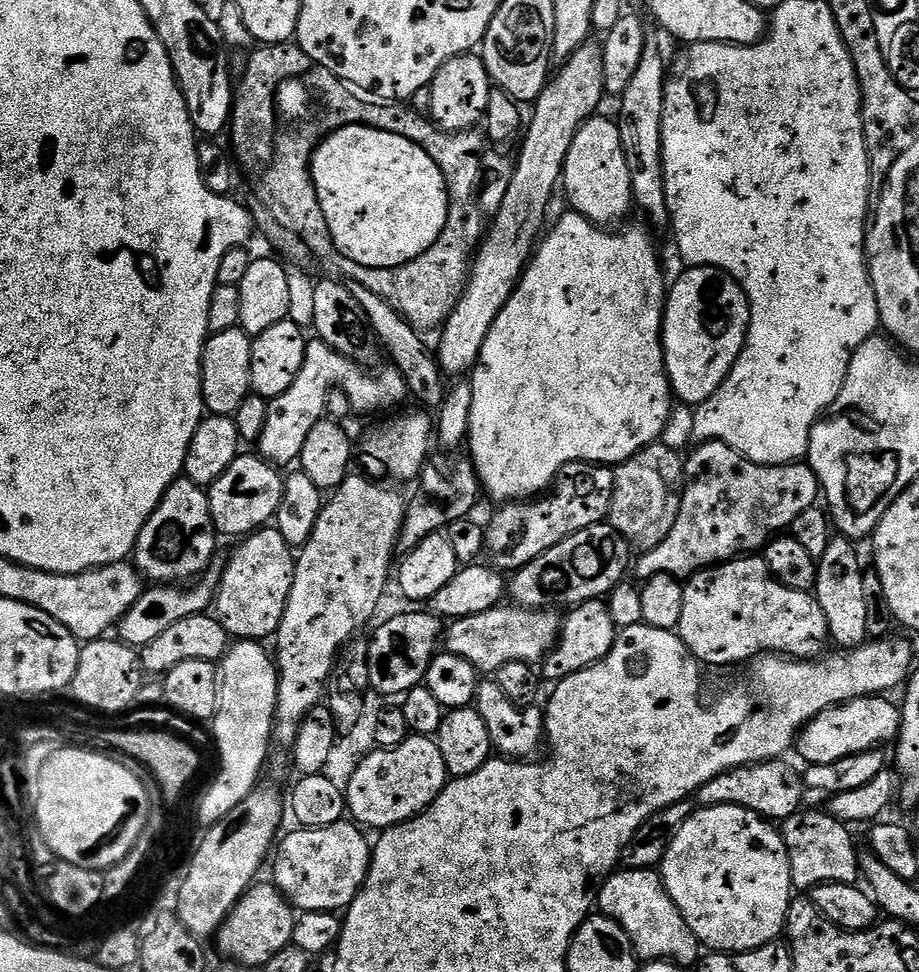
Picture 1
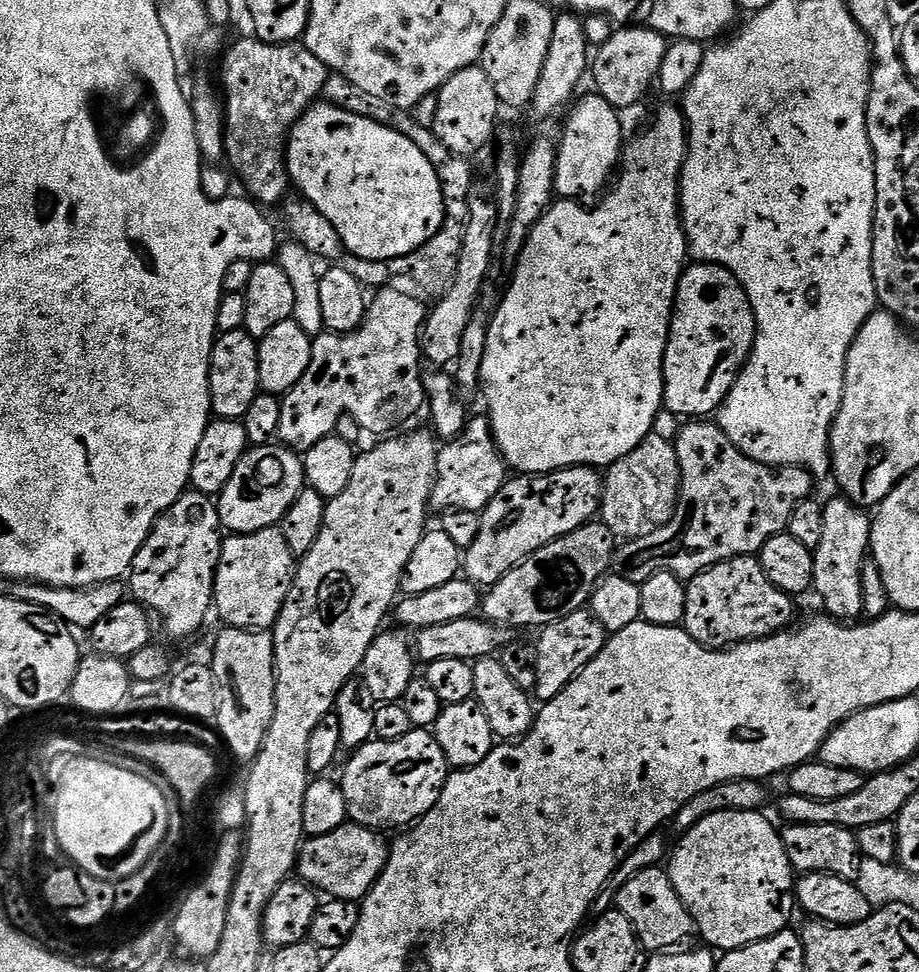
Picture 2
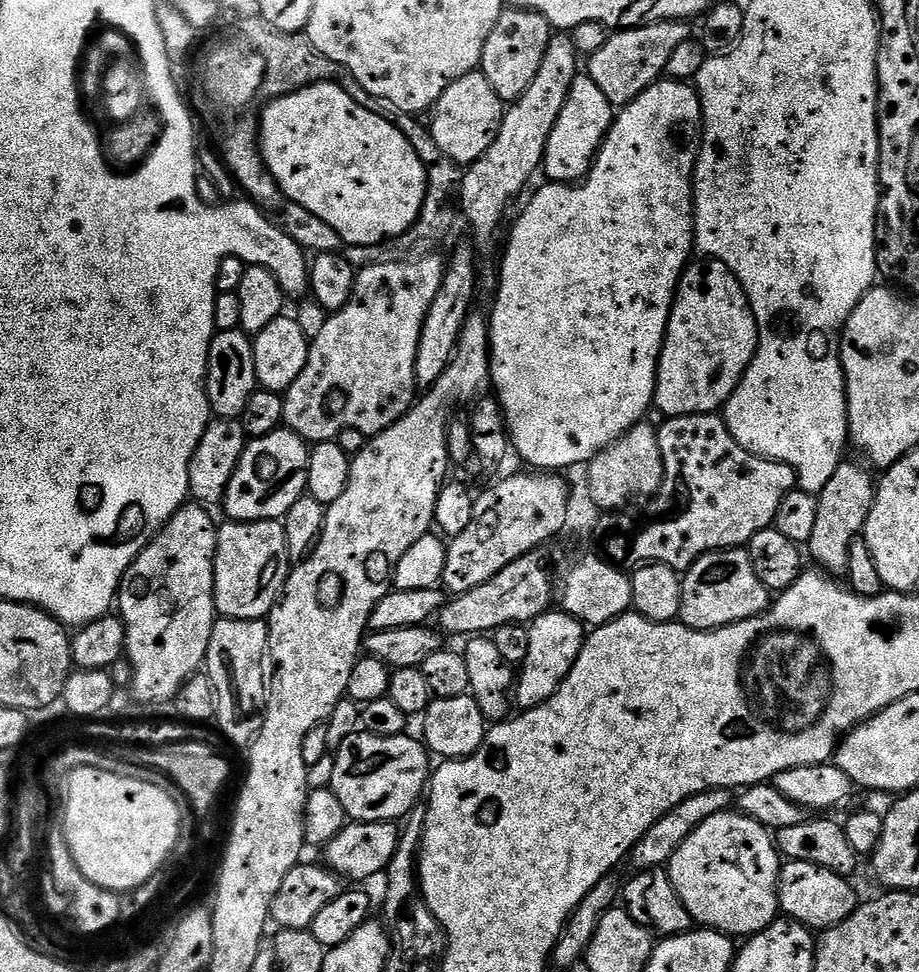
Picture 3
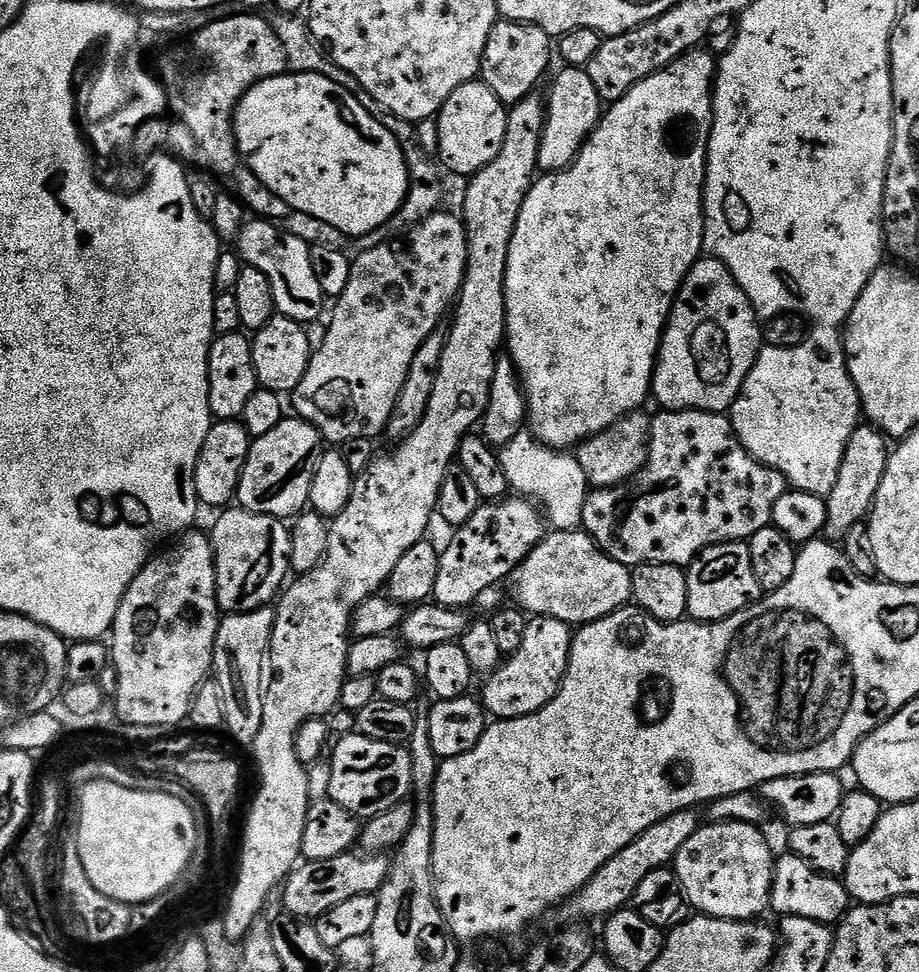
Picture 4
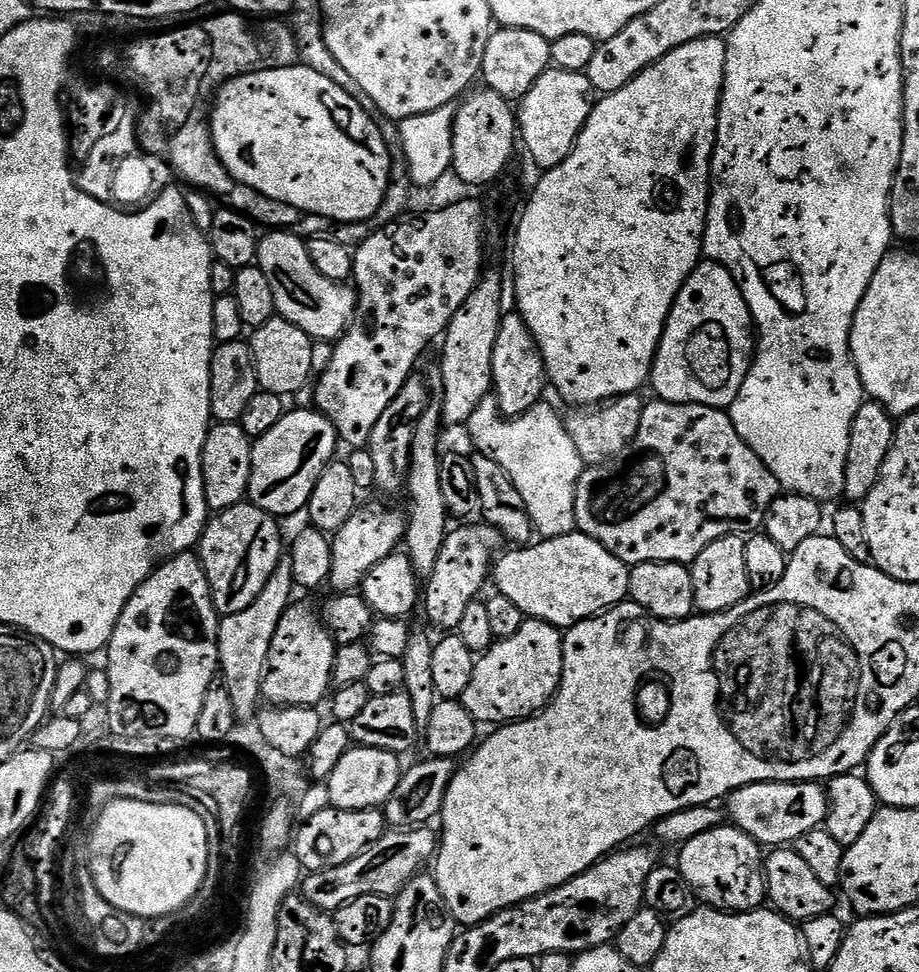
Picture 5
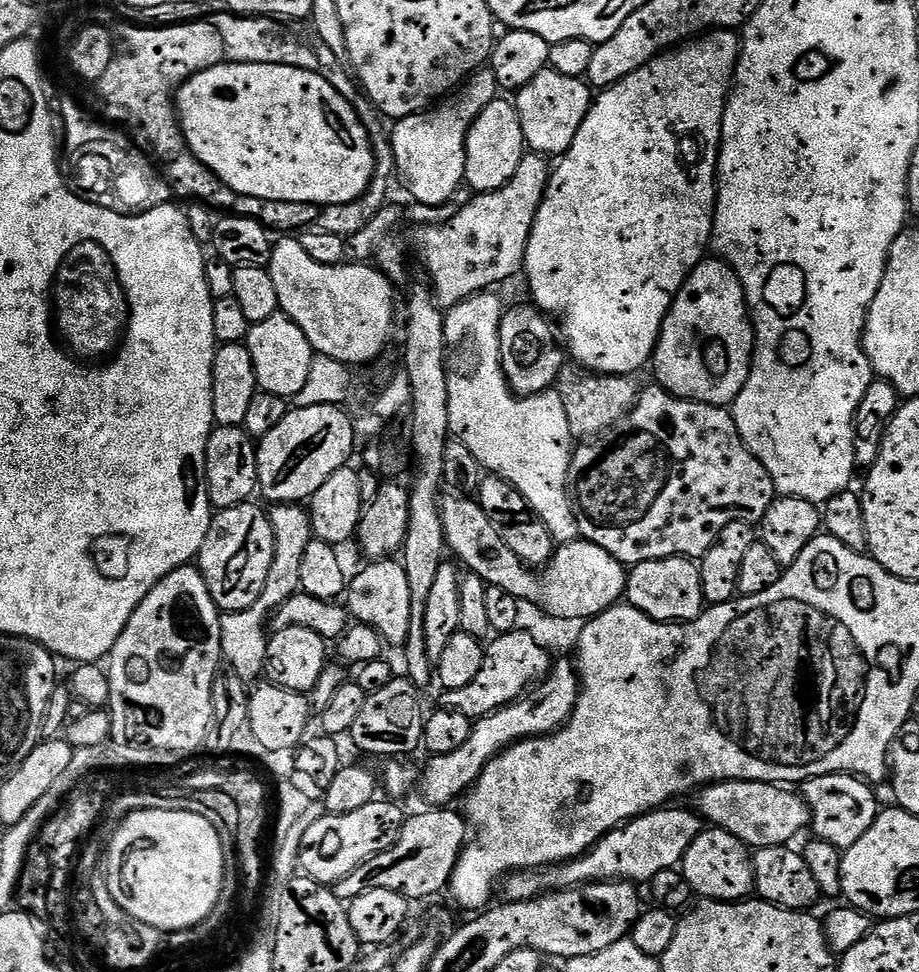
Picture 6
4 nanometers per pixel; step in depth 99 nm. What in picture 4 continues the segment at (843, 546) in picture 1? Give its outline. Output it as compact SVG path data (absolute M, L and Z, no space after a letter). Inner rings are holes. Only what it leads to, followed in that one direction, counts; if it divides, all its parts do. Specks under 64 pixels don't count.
M864 422L850 434L850 442L846 442L846 450L842 454L842 466L838 470L838 482L834 482L834 490L826 498L828 513L823 535L829 541L843 541L851 528L867 521L872 504L878 494L878 486L882 482L882 474L886 474L886 466L890 455L890 440L879 428Z

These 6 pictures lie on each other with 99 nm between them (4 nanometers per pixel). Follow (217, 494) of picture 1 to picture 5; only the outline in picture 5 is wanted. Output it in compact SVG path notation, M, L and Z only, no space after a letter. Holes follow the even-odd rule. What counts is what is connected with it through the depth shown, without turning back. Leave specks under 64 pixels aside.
M319 410L312 412L285 411L282 422L274 426L266 434L262 434L252 445L252 469L250 470L250 486L247 499L255 508L260 508L270 515L283 518L292 516L295 512L303 513L310 502L310 494L314 494L314 486L318 478L329 464L333 463L338 445L336 427L328 420L327 416Z

